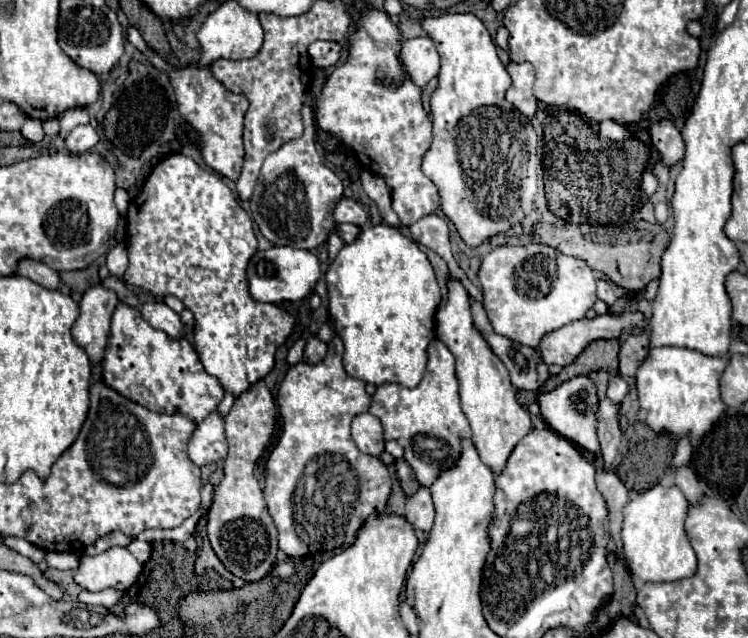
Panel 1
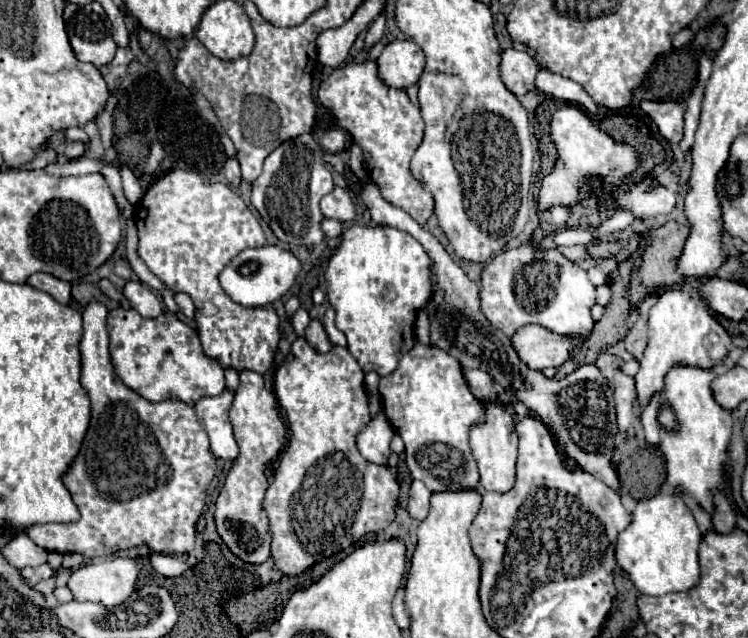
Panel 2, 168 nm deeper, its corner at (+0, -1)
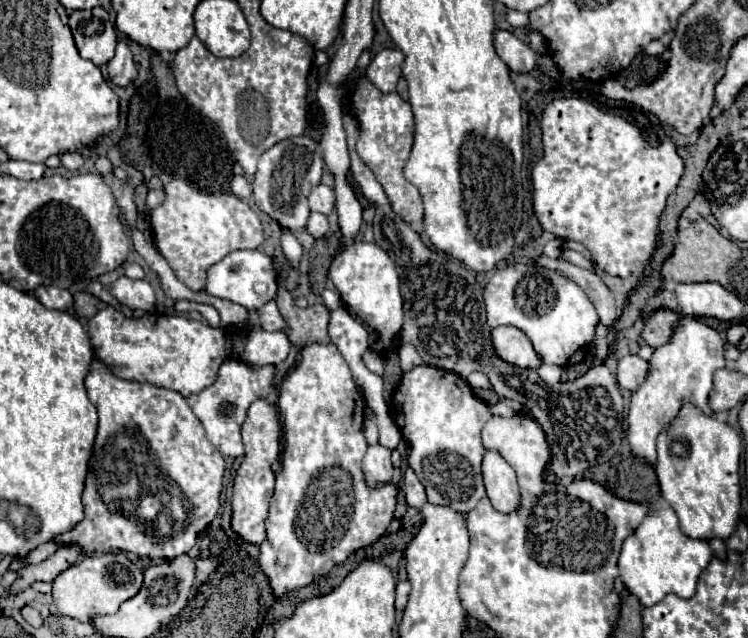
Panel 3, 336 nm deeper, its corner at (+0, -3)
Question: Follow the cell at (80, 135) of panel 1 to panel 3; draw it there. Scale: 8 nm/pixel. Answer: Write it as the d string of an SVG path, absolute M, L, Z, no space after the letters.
M67 152L67 154L61 156L61 164L63 164L67 170L75 172L75 170L79 170L79 168L83 166L83 156L77 154L77 152Z

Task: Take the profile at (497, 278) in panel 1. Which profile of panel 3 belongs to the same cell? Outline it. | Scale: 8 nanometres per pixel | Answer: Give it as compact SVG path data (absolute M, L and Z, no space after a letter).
M535 264L499 268L487 282L483 298L487 324L511 324L523 330L543 364L569 366L585 360L581 350L593 342L599 316L587 294L559 272Z

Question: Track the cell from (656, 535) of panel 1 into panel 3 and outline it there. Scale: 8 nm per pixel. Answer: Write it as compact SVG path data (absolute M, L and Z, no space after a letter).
M671 508L651 510L643 524L623 542L619 556L619 576L625 588L639 598L643 606L655 606L667 594L691 598L697 588L699 574L713 558L713 550L705 540L693 540L679 528L677 514Z

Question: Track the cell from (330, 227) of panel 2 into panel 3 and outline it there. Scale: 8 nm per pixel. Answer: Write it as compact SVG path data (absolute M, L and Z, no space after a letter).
M311 212L309 214L309 220L307 220L307 228L305 228L311 236L315 238L321 238L327 234L329 230L329 222L327 222L327 216L325 214L319 214L319 212Z

